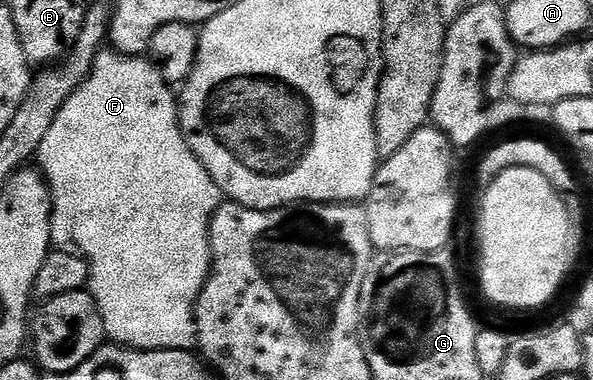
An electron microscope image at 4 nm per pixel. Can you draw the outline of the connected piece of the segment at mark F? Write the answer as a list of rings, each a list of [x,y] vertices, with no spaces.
[[[101,51],[92,65],[90,75],[72,92],[72,97],[58,111],[58,119],[50,127],[38,154],[38,168],[52,192],[54,221],[64,228],[75,248],[88,260],[87,292],[98,303],[109,342],[129,349],[187,349],[196,345],[196,301],[212,272],[212,216],[222,203],[222,194],[206,167],[196,158],[180,129],[180,107],[173,86],[164,80],[159,69],[144,57],[125,57],[115,51]]]

